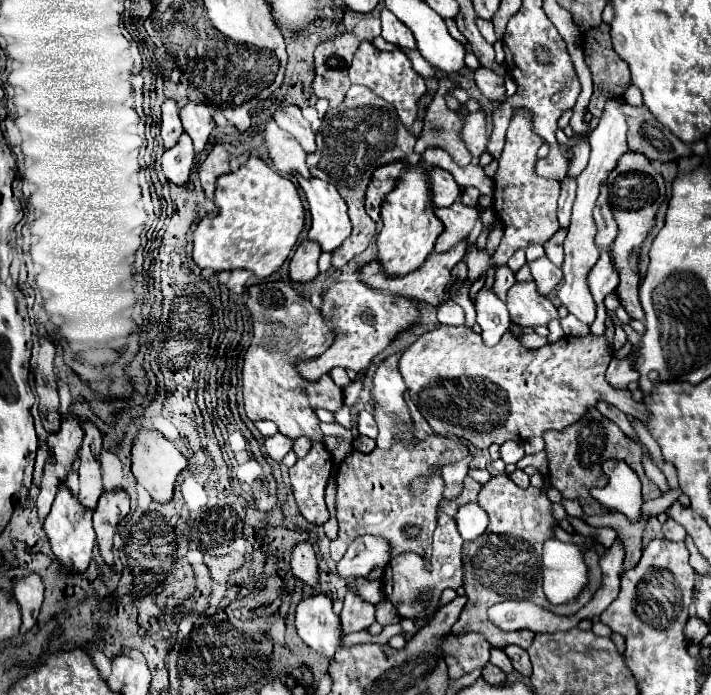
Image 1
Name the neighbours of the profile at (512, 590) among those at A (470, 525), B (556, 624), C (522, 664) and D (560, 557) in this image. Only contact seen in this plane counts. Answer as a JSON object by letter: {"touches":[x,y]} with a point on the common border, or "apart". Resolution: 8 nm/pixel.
{"A":{"touches":[487,524]},"B":{"touches":[523,628]},"C":{"touches":[515,645]},"D":{"touches":[542,576]}}

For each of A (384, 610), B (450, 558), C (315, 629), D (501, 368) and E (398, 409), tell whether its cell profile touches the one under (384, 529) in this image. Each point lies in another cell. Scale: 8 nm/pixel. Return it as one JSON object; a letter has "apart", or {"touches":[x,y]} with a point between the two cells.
{"A":"apart","B":{"touches":[431,544]},"C":"apart","D":{"touches":[452,437]},"E":{"touches":[392,443]}}

